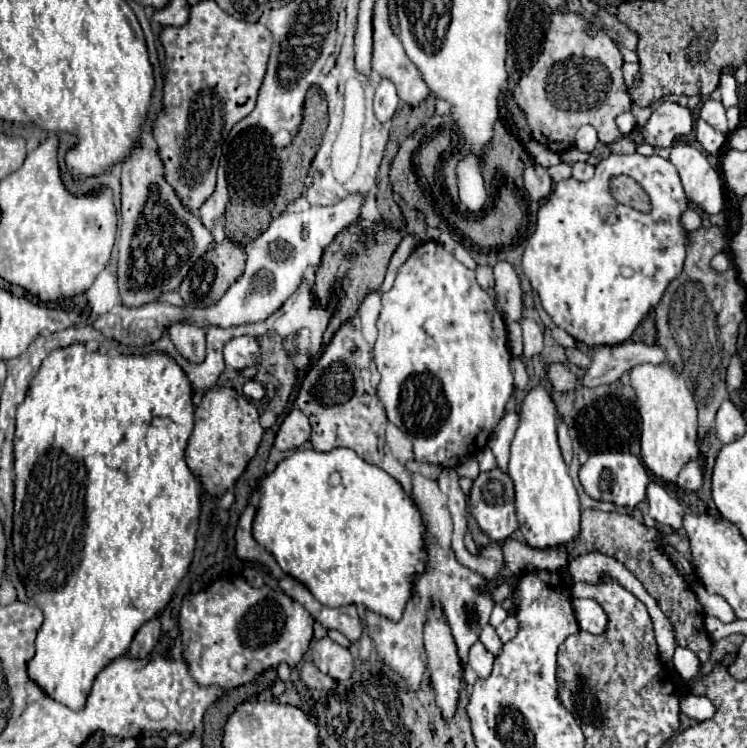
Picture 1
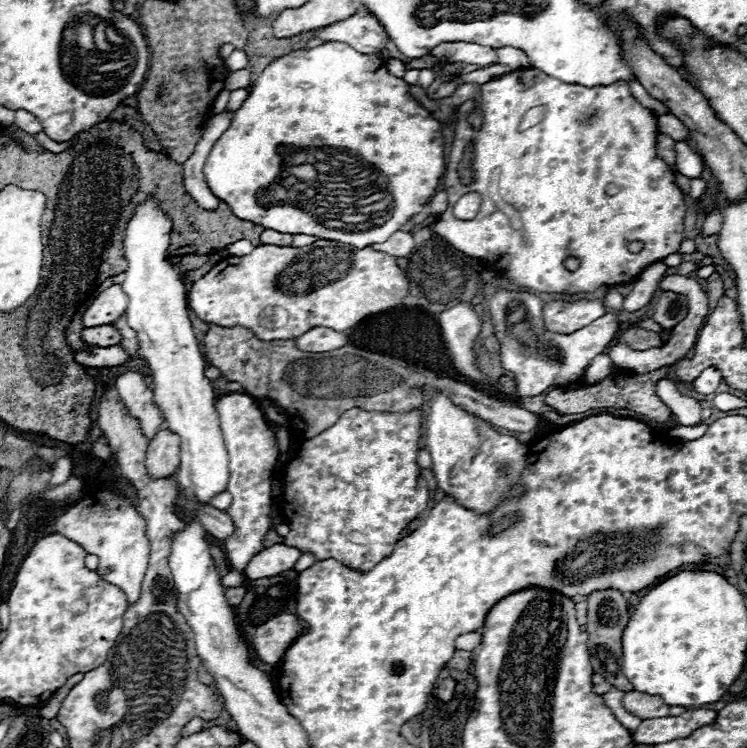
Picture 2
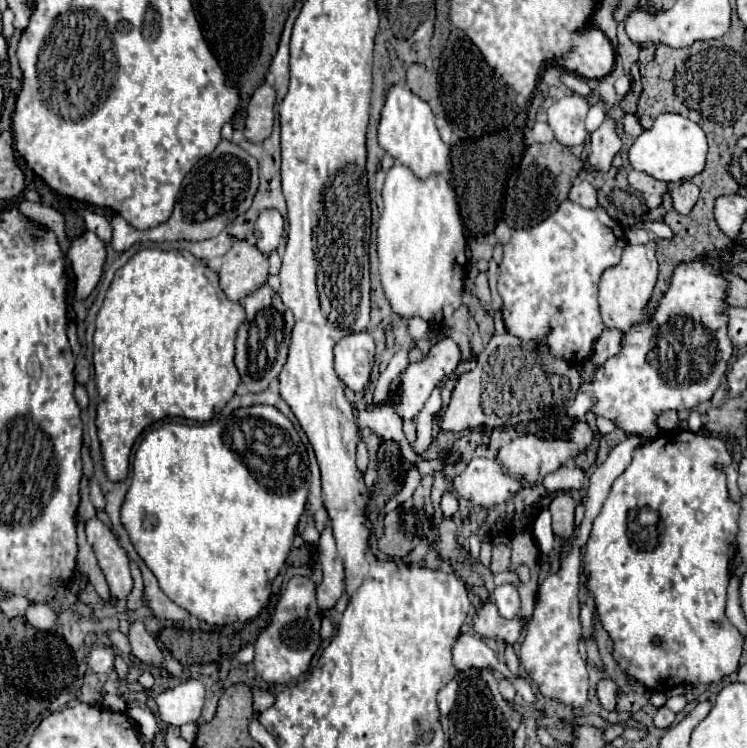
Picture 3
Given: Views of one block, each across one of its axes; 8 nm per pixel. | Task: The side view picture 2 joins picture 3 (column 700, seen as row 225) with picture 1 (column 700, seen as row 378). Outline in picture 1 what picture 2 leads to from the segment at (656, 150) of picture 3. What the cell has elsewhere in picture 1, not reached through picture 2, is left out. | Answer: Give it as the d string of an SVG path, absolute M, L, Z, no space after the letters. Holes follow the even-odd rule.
M676 144L670 150L670 162L680 174L688 200L706 214L718 214L724 206L722 182L706 154L690 144Z

